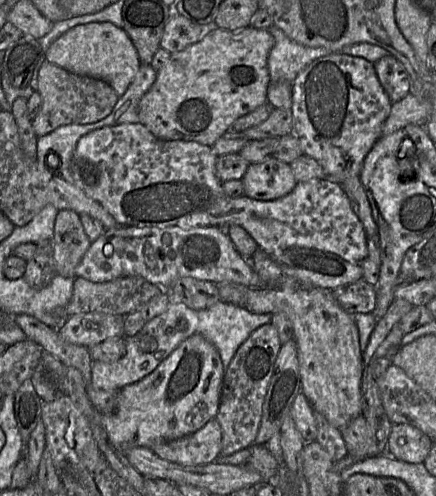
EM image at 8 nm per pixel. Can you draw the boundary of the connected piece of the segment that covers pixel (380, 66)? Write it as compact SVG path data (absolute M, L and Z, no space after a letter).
M387 54L373 63L377 77L391 103L404 98L410 91L410 78L404 66Z

